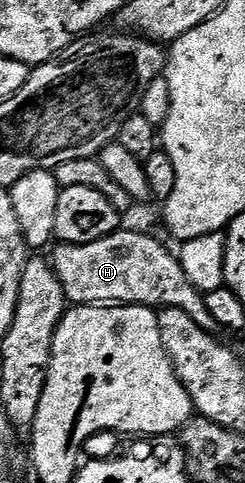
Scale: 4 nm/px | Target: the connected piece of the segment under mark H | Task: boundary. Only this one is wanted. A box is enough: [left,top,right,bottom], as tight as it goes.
[50,229,219,334]

